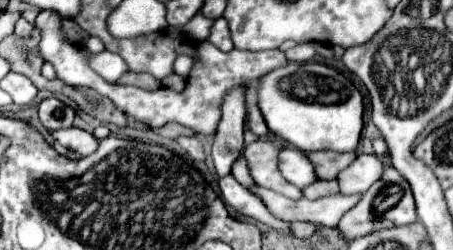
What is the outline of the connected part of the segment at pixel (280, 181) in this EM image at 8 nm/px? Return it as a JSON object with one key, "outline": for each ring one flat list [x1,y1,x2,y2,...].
{"outline":[[254,141,244,149,244,159,248,161,248,169,256,185,282,193,290,199,300,199,302,191,288,183,278,171,278,149,268,141]]}

